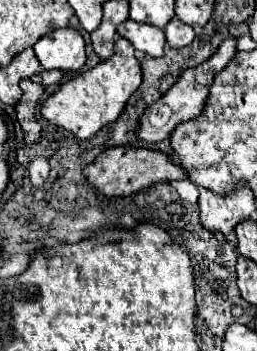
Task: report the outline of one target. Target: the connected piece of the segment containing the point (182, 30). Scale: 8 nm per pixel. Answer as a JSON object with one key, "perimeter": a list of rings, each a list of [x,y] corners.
{"perimeter":[[[174,17],[166,27],[164,27],[166,39],[170,47],[186,47],[194,39],[194,29],[186,23],[182,23],[178,17]]]}

